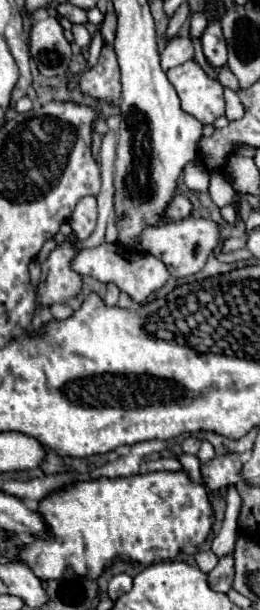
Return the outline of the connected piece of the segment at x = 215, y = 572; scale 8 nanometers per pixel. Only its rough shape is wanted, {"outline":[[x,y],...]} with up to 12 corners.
{"outline":[[232,555],[208,573],[208,585],[226,593],[234,579]]}

